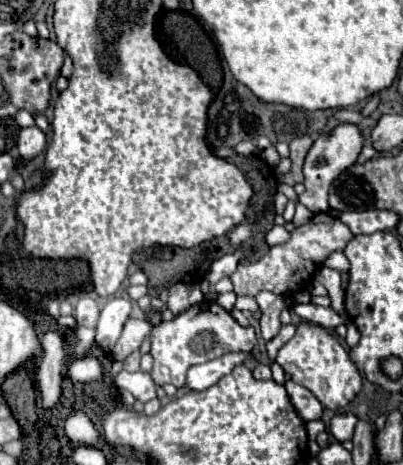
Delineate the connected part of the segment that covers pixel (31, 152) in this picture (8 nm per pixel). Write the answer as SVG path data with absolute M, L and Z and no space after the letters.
M34 124L34 126L28 126L28 128L22 128L20 134L18 134L18 142L16 142L18 150L20 150L20 156L30 160L34 156L38 156L44 146L46 146L46 134Z

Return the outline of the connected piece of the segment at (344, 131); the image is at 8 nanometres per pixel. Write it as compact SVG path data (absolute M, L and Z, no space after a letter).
M342 124L342 126L334 128L334 132L328 138L318 138L312 144L312 148L306 156L306 162L304 162L306 192L304 192L304 196L298 196L298 202L302 202L314 214L328 212L330 210L330 206L328 206L328 188L340 172L344 172L348 166L352 166L356 162L356 158L362 150L362 142L364 142L364 138L362 138L358 126L354 126L354 124Z

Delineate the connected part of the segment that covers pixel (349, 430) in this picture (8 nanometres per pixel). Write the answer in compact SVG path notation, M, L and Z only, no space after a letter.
M342 412L342 414L336 414L330 422L330 434L338 440L338 442L344 442L344 440L350 440L352 434L354 434L354 426L356 426L358 418L356 414L352 412Z

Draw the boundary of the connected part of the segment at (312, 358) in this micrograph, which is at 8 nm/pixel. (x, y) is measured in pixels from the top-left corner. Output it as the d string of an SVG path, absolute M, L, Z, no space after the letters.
M302 322L296 330L296 336L280 348L276 362L296 384L308 388L320 400L320 404L330 410L340 410L348 406L362 390L362 376L350 360L346 348L330 330L318 324Z

